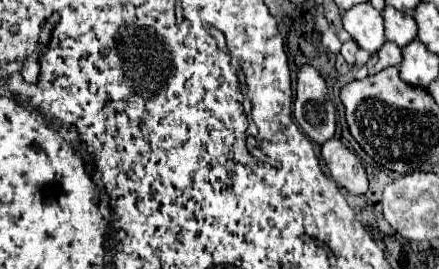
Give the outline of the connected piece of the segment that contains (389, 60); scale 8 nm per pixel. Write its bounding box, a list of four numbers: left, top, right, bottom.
[367,42,403,74]

